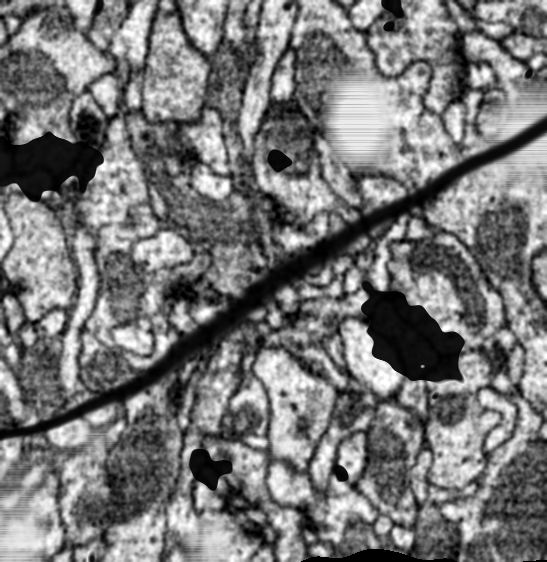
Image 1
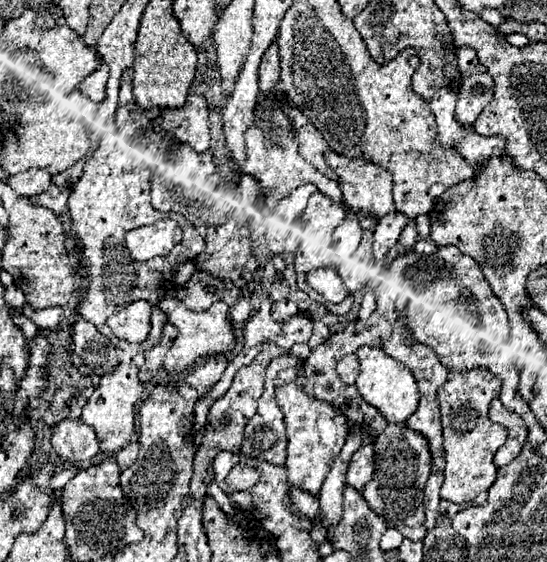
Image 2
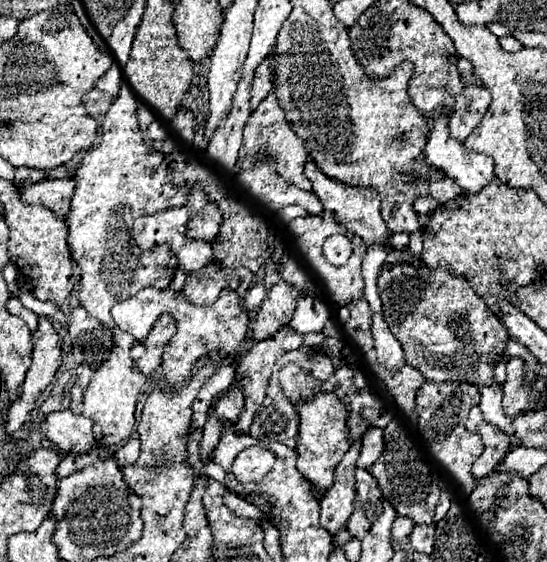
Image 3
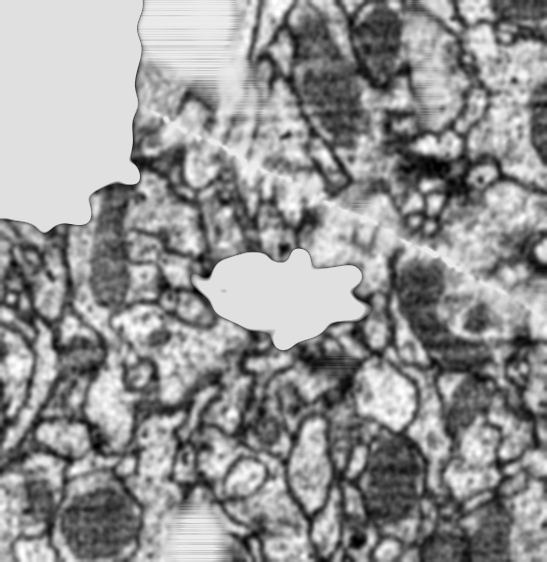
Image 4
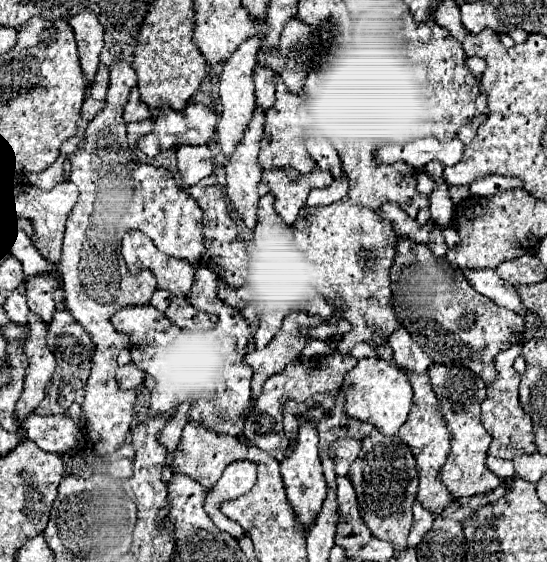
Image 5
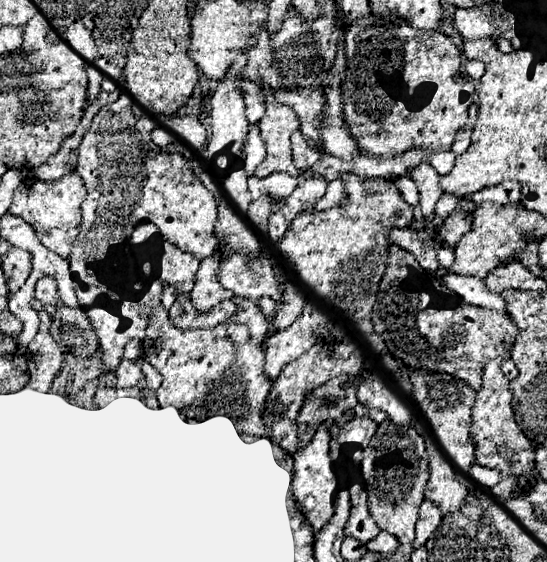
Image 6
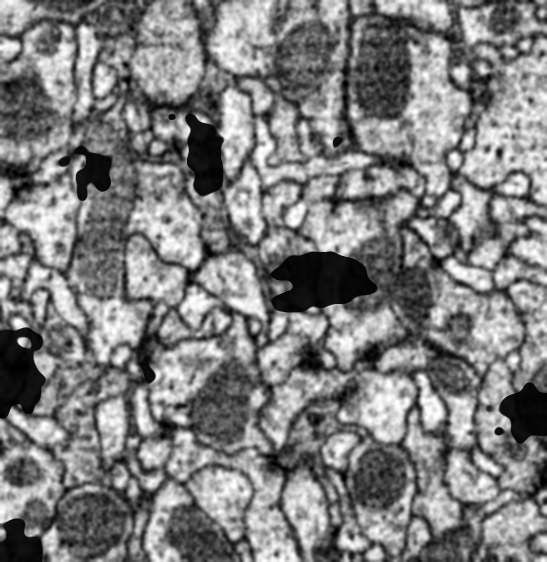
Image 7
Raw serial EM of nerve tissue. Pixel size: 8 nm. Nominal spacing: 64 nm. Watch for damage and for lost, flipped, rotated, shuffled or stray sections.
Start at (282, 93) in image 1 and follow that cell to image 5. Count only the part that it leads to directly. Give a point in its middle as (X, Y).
(264, 78)

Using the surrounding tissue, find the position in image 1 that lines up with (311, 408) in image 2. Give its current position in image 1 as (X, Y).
(296, 386)

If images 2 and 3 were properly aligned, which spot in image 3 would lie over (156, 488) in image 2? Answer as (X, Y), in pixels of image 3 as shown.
(160, 478)

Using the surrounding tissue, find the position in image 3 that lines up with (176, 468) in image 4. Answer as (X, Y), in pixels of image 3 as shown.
(181, 457)

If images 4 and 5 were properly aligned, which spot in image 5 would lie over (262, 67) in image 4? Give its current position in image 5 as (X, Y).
(267, 70)

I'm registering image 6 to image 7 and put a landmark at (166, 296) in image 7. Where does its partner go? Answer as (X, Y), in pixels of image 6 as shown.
(175, 287)

